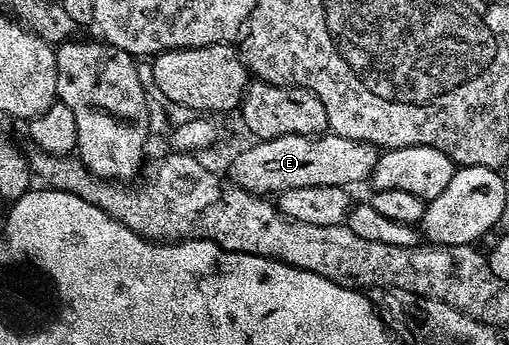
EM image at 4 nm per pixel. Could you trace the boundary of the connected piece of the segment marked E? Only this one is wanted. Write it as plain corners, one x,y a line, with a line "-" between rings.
333,133
320,135
285,135
275,139
264,139
253,144
255,147
246,147
234,159
230,167
229,178
251,191
254,195
269,196
269,191
281,193
288,189
304,189
308,185
336,185
349,188
350,183
366,183
374,166
378,164
379,148
373,147
364,141
352,141
348,137
340,137

